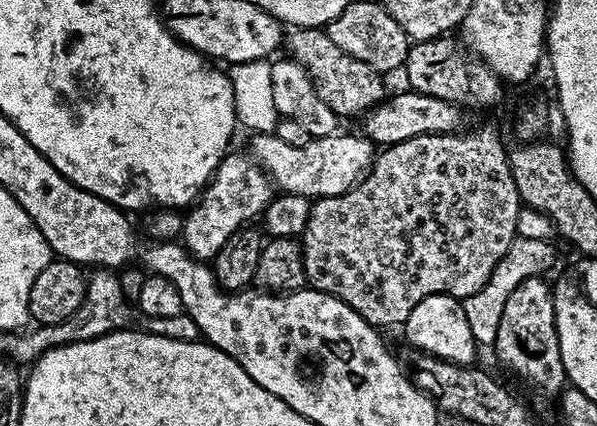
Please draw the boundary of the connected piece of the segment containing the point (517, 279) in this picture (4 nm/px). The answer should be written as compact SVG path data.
M516 235L505 252L505 257L497 262L485 286L471 296L462 299L463 313L469 324L470 333L473 334L478 345L482 347L485 345L487 348L494 345L505 302L509 300L513 290L529 277L546 275L547 271L556 264L557 248L553 243L554 241L551 240Z

